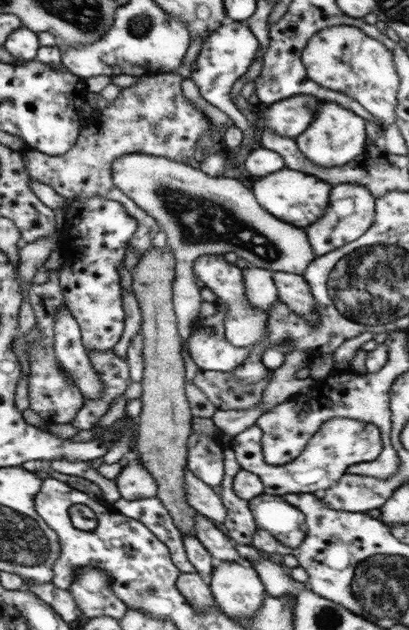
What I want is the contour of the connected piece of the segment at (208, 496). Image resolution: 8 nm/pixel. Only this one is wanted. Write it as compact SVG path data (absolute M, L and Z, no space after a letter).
M185 468L184 482L187 503L195 508L195 512L216 524L224 523L227 508L223 505L217 489L205 485L188 468Z

